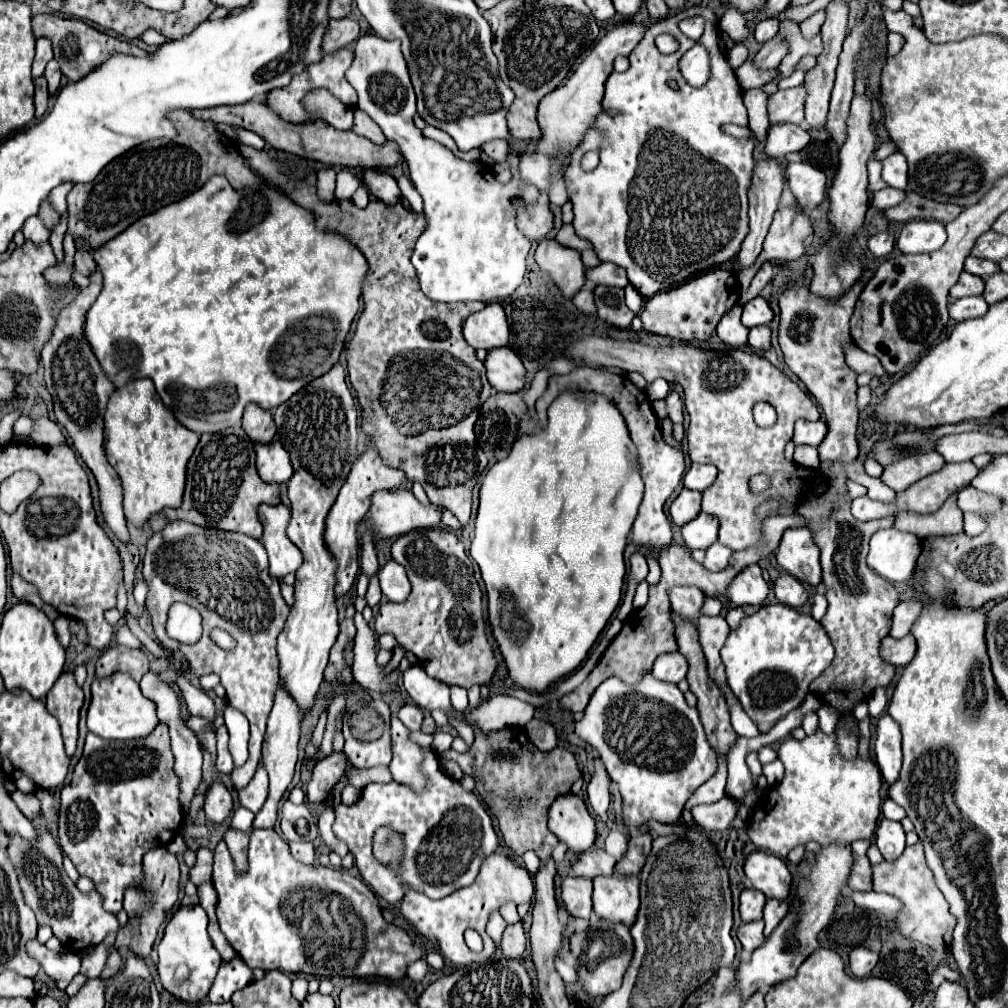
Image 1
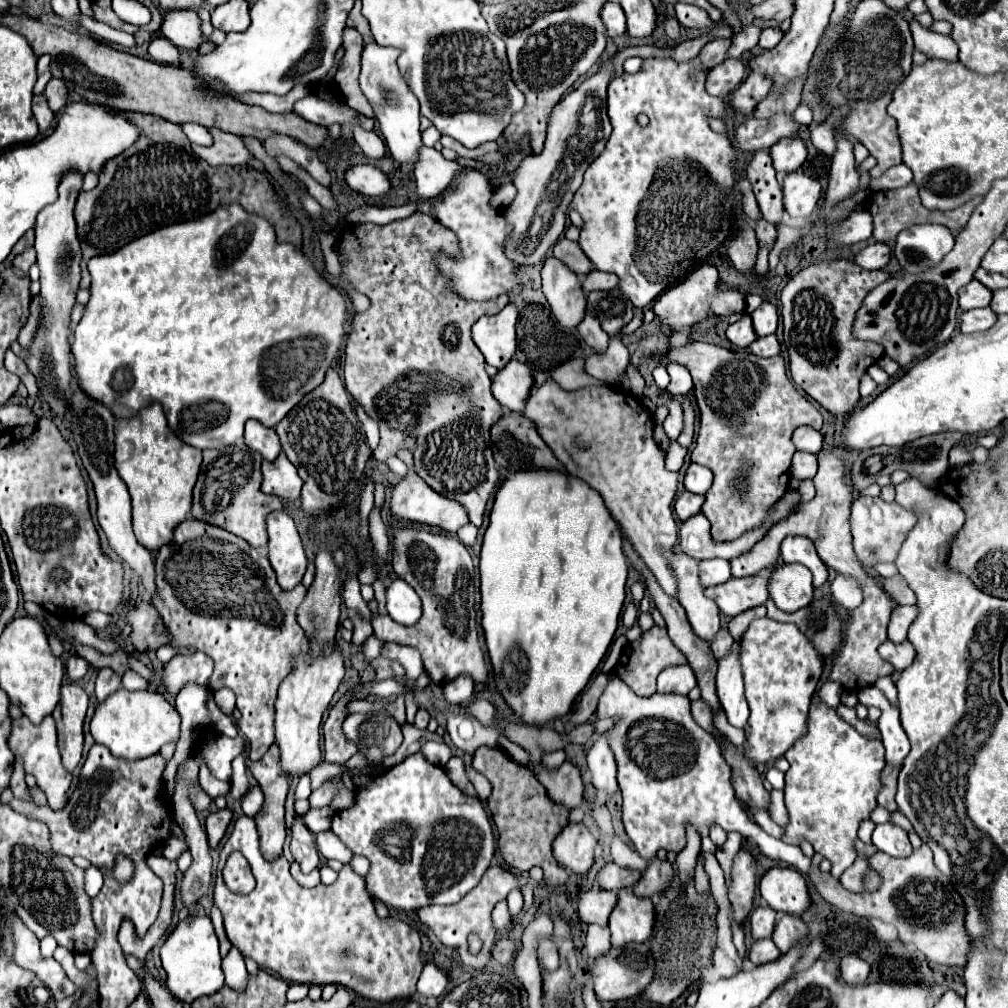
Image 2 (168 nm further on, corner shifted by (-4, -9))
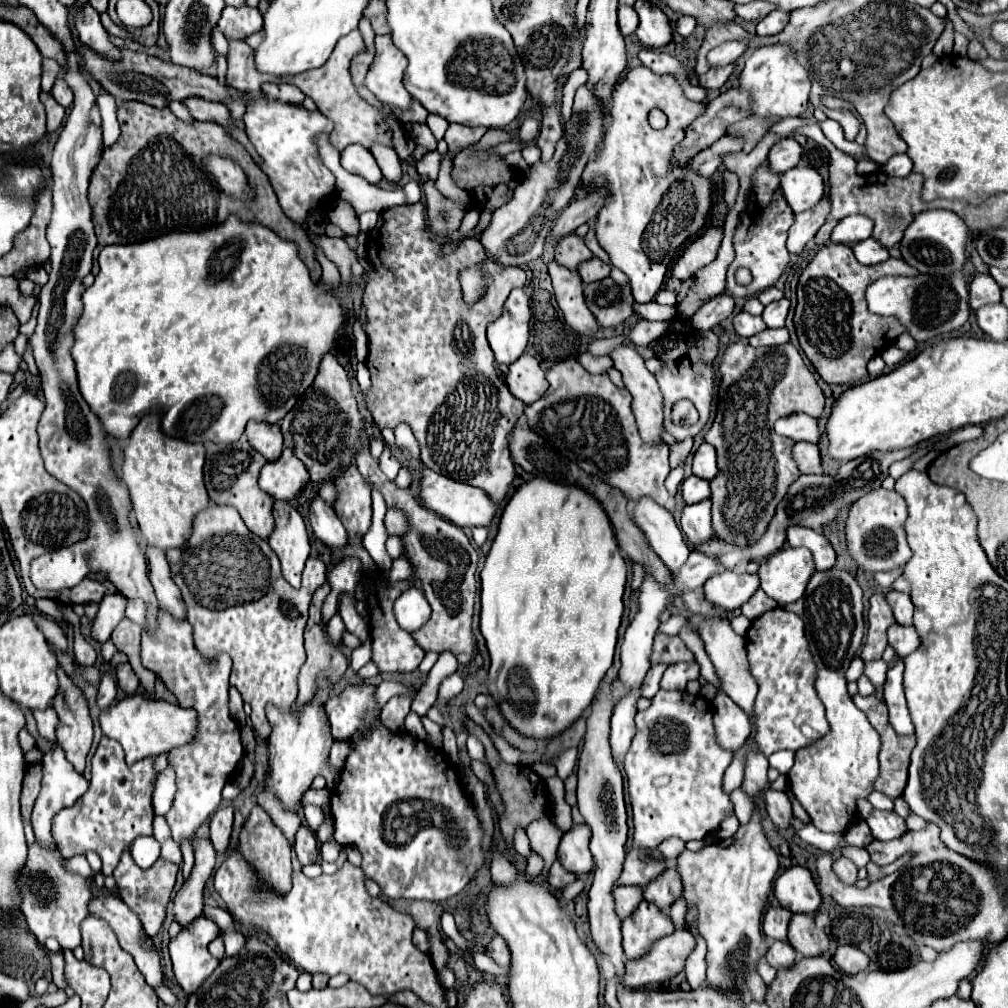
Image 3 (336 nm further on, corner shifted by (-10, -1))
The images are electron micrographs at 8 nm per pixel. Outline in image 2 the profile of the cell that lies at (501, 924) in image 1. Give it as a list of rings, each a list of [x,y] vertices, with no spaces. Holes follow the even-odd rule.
[[[498,902],[496,908],[494,908],[494,912],[492,912],[492,924],[494,924],[494,928],[500,932],[500,930],[504,930],[510,922],[512,922],[512,918],[510,918],[510,914],[508,914],[506,902]]]

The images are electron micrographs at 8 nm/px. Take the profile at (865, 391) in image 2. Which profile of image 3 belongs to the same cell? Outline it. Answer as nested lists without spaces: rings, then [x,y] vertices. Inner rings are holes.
[[[876,354],[876,356],[868,362],[868,374],[870,374],[870,378],[880,376],[880,374],[884,372],[884,368],[886,368],[886,364],[884,364],[882,356],[880,356],[880,354]]]

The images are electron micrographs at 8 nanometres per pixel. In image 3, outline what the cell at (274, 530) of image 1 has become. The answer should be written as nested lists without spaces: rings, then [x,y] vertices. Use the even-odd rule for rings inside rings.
[[[274,502],[274,520],[276,528],[268,538],[270,548],[276,552],[282,564],[282,576],[290,586],[300,586],[300,576],[304,570],[304,562],[310,554],[310,538],[306,532],[306,524],[298,510],[288,502]]]

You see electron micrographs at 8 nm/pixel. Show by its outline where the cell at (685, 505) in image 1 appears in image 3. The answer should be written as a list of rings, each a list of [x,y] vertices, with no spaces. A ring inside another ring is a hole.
[[[694,474],[682,480],[682,498],[686,504],[696,504],[702,502],[710,496],[710,488],[708,488],[708,480],[704,478],[696,478]]]

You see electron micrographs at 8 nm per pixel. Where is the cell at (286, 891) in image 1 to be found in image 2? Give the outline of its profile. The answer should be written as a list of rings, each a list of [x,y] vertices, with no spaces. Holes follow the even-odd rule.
[[[240,816],[234,822],[232,836],[224,844],[220,852],[220,864],[216,870],[216,882],[214,882],[214,904],[220,908],[228,940],[232,946],[236,946],[242,956],[252,958],[260,968],[272,970],[278,976],[282,976],[288,982],[300,982],[300,984],[340,984],[356,994],[376,1000],[382,1004],[388,1004],[398,998],[410,998],[416,994],[416,982],[420,978],[420,972],[424,968],[424,962],[420,958],[420,934],[412,926],[408,926],[402,920],[386,918],[380,920],[374,910],[374,900],[370,898],[366,890],[366,882],[362,876],[358,876],[350,864],[344,864],[334,884],[324,886],[318,884],[316,888],[304,888],[290,876],[290,864],[280,854],[272,862],[264,858],[260,850],[260,834],[256,830],[256,822],[250,816]],[[240,850],[252,870],[256,880],[256,887],[250,894],[234,894],[226,888],[222,880],[222,868],[230,856],[230,852]]]

